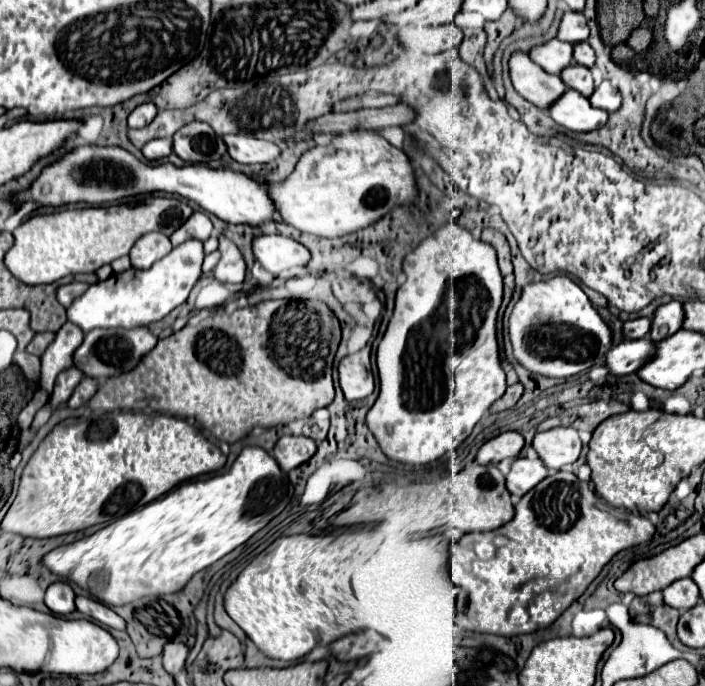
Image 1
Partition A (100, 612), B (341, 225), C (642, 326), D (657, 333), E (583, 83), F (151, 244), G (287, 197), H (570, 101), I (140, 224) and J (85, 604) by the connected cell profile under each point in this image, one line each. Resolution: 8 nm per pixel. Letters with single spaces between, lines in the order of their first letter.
A J
B G
C
D
E
F
H
I

